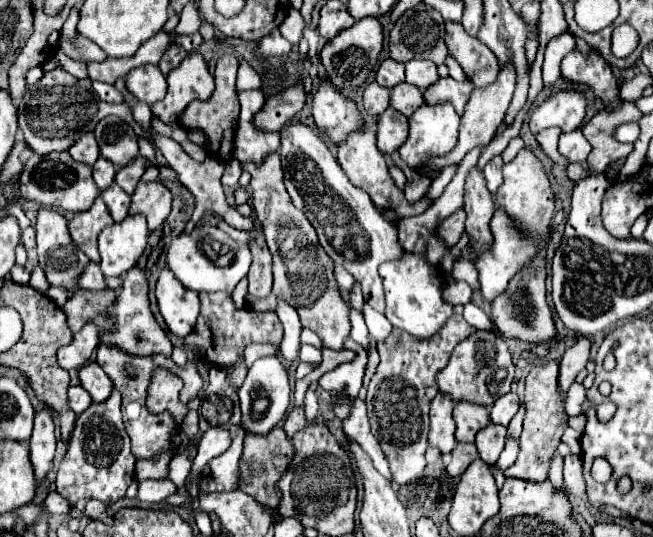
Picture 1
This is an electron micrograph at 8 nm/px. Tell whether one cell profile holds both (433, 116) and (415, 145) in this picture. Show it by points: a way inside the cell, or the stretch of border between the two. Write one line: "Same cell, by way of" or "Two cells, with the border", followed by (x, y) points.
Same cell, by way of (429, 134)

